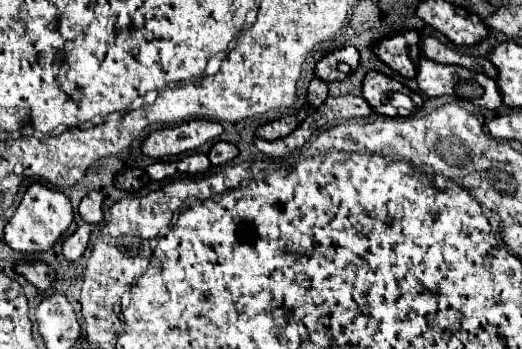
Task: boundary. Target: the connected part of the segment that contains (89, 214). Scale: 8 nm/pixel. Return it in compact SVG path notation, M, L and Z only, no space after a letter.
M91 191L89 195L85 195L79 203L79 215L83 217L83 221L87 223L101 223L103 221L103 195L99 191Z

